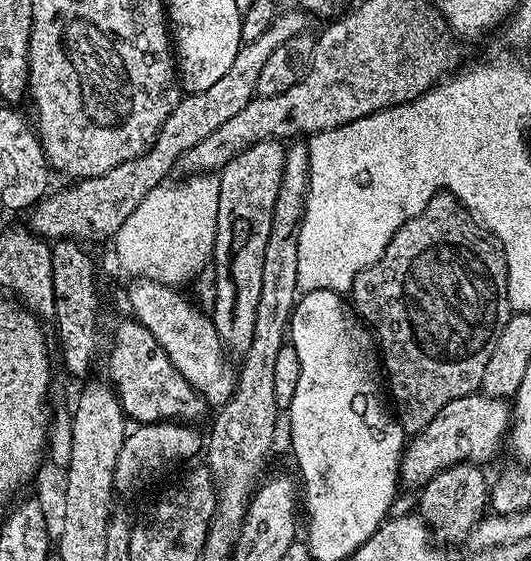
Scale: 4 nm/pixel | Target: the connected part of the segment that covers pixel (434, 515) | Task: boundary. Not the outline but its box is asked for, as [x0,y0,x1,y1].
[417,464,488,544]

